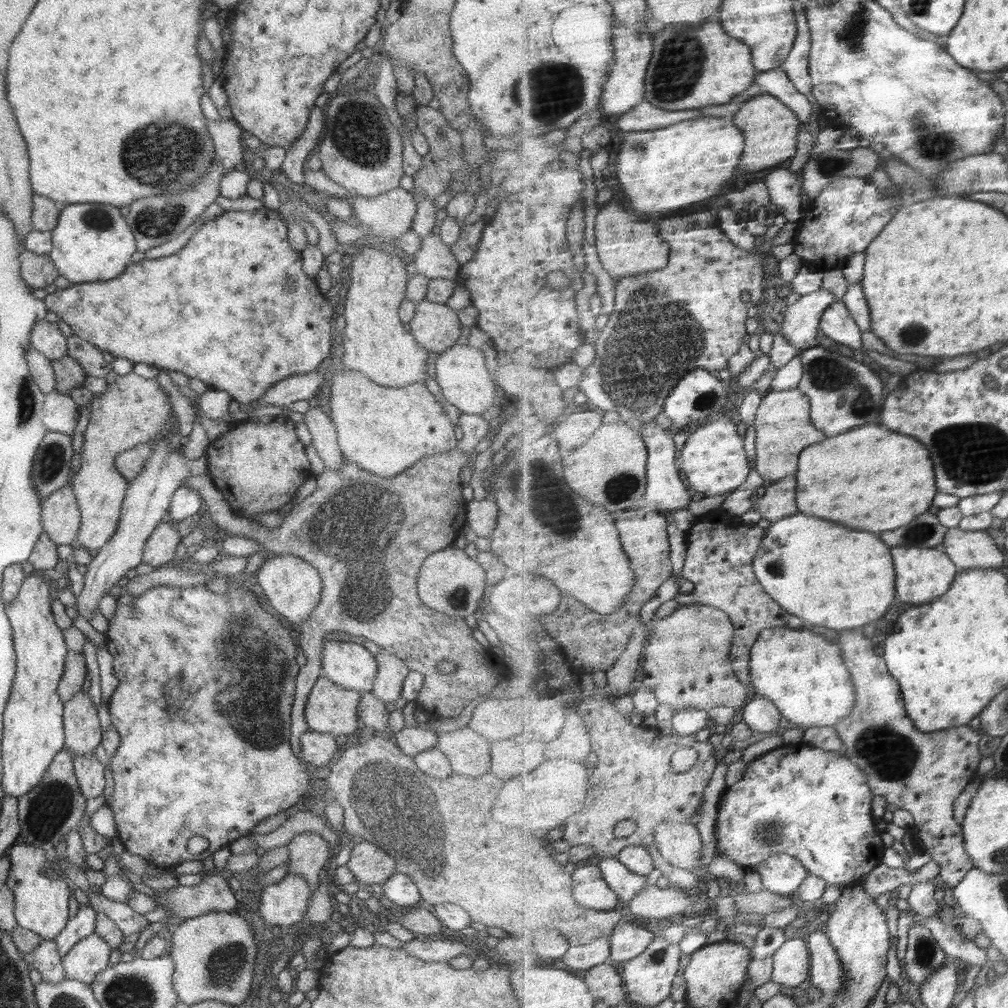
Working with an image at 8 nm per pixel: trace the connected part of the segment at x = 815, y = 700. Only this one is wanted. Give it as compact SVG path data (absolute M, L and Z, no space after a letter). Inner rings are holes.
M774 627L763 631L755 644L751 665L756 694L774 700L784 717L804 729L834 727L858 704L857 684L842 658L841 645L812 630Z

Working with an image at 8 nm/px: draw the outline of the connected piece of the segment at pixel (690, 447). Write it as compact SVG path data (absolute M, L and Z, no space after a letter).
M728 414L695 429L680 456L683 462L682 469L690 485L707 497L718 497L734 492L748 480L752 472L744 436L738 432L738 424L732 422Z

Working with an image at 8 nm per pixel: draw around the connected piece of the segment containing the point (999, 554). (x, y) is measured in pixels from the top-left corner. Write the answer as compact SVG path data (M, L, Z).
M954 528L944 540L946 553L963 572L973 568L998 569L1004 566L1006 554L986 530Z

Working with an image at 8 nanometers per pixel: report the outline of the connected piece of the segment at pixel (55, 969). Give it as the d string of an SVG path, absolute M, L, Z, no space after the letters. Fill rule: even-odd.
M42 939L32 950L29 963L31 968L38 969L44 982L57 984L66 980L61 956L58 954L54 940Z

